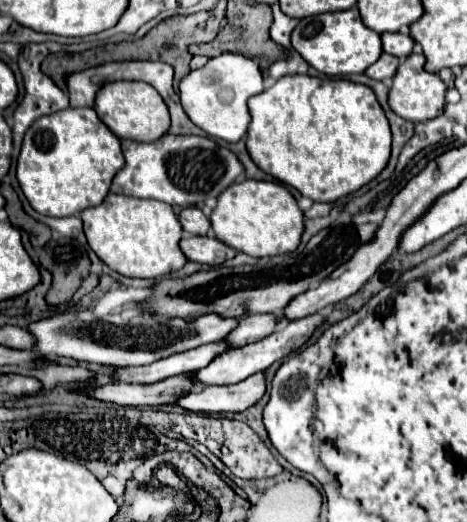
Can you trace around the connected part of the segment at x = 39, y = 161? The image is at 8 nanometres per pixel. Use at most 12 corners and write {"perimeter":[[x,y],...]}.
{"perimeter":[[93,108],[41,116],[17,180],[35,212],[103,202],[123,164]]}

